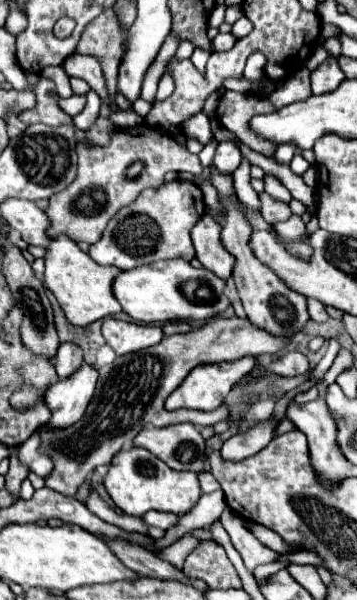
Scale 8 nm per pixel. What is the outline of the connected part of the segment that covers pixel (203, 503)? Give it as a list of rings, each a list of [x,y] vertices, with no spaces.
[[[220,489],[210,493],[210,495],[202,495],[198,499],[198,503],[194,505],[194,509],[180,517],[180,525],[178,527],[174,527],[172,531],[168,529],[166,537],[155,541],[154,548],[164,549],[174,543],[176,539],[180,539],[184,533],[192,531],[192,529],[198,529],[198,527],[208,529],[210,523],[220,519],[224,509],[226,509],[226,501],[224,501],[224,493]]]

